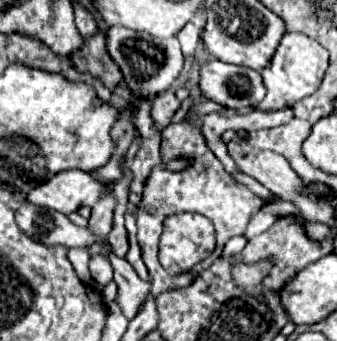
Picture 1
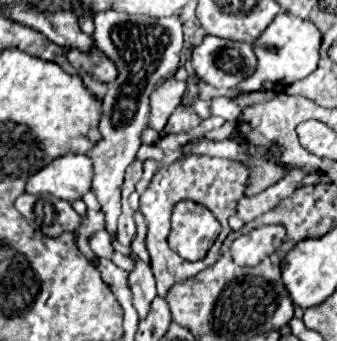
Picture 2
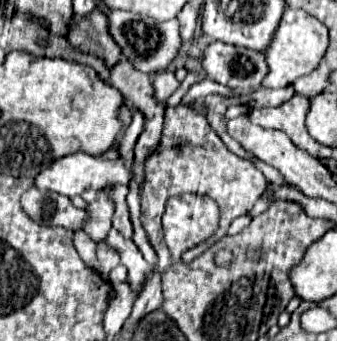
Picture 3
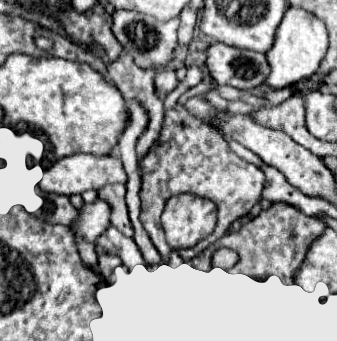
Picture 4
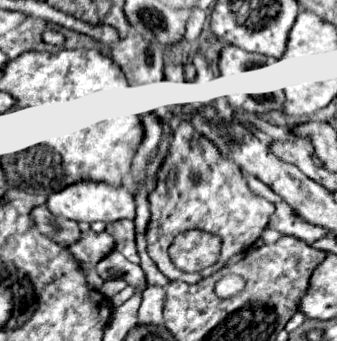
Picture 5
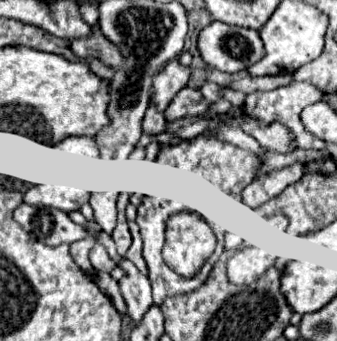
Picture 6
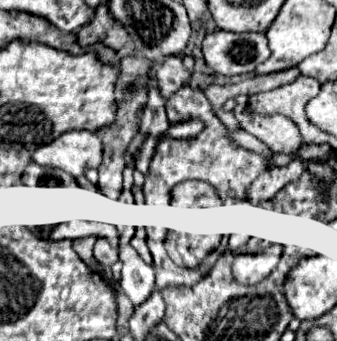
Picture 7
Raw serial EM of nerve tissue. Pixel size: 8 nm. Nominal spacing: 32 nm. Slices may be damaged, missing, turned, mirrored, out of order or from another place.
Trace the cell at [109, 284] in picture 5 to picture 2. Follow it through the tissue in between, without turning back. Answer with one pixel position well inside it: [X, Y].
[101, 245]

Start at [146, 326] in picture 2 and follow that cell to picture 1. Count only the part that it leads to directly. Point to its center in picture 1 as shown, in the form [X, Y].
[146, 322]

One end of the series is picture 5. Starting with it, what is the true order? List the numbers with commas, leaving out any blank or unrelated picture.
5, 4, 3, 1, 7, 6, 2

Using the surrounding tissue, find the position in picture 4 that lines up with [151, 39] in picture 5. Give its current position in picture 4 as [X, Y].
[143, 54]

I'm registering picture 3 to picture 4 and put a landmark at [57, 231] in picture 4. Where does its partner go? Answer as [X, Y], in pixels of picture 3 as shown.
[57, 231]

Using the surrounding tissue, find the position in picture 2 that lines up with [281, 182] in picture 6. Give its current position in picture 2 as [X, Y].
[278, 195]

